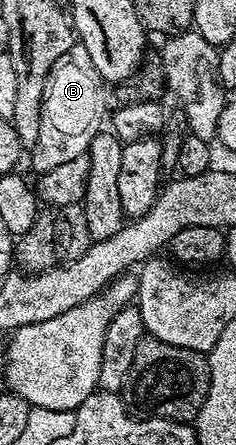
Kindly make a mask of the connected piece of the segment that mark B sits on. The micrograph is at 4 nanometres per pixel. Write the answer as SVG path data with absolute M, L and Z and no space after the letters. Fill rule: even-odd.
M75 43L52 63L48 79L44 83L44 99L40 107L40 135L32 147L30 165L35 174L41 175L68 163L77 157L89 154L92 139L100 132L102 108L106 101L102 98L104 82L100 71L92 64L92 58L83 45ZM98 125L98 126L97 126Z

